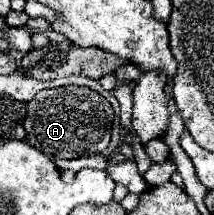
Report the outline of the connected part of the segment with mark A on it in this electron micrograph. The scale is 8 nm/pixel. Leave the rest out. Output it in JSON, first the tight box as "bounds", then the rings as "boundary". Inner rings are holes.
{"bounds":[24,84,146,194],"boundary":[[[72,84],[72,86],[60,86],[54,90],[38,92],[34,100],[28,102],[24,130],[26,130],[26,140],[40,152],[48,154],[50,158],[56,158],[54,162],[60,170],[70,168],[74,172],[80,172],[84,168],[100,170],[104,168],[114,182],[124,184],[132,194],[142,194],[146,190],[146,180],[138,174],[136,162],[122,162],[116,166],[108,166],[108,160],[100,156],[100,152],[104,152],[110,142],[112,120],[114,120],[114,110],[102,94],[90,88],[80,88]]]}

